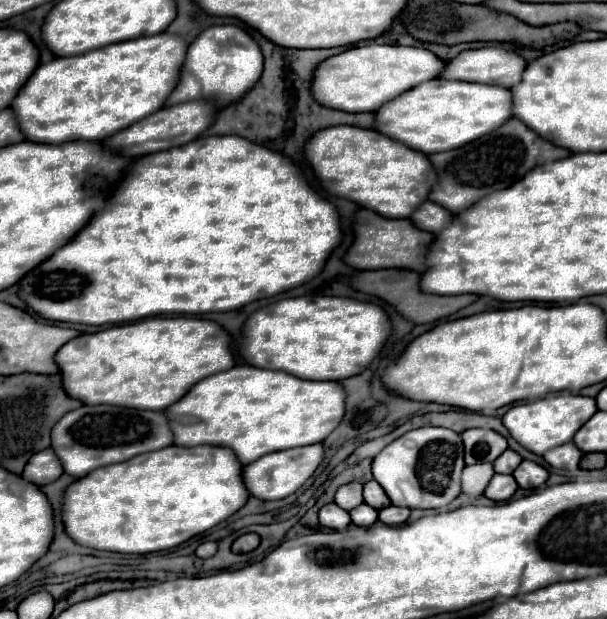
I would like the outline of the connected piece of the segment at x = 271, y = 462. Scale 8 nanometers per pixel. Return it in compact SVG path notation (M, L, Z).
M320 444L282 450L276 454L266 454L264 458L258 458L256 462L242 466L242 482L248 490L248 494L254 498L282 500L288 494L294 494L304 484L304 480L312 476L312 472L318 468L320 460L322 460L322 446Z

